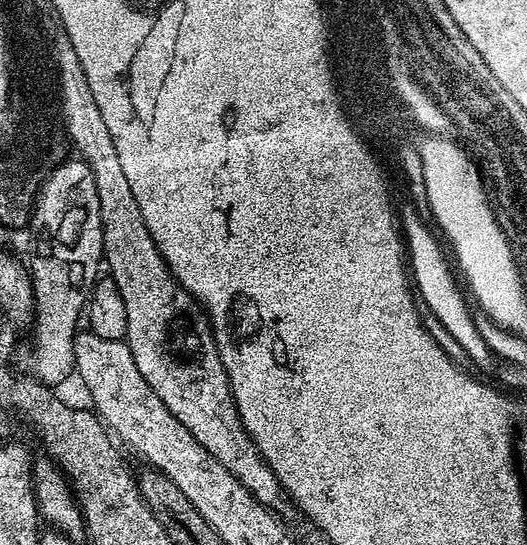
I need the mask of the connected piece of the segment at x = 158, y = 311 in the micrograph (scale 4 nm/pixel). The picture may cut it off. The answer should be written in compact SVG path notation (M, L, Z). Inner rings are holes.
M61 37L57 43L55 78L59 84L60 110L68 142L74 148L77 146L76 154L85 160L95 177L95 193L99 193L99 217L103 233L103 263L107 268L108 278L113 279L115 285L119 285L119 294L123 296L123 306L127 309L127 333L124 342L128 343L131 349L131 357L135 357L139 373L143 373L143 381L147 381L147 385L155 389L159 401L167 405L169 412L188 429L191 437L195 437L195 441L199 441L199 445L203 445L203 449L207 449L207 453L211 453L211 457L215 457L215 461L223 465L223 469L230 471L264 507L268 507L274 513L282 513L281 511L291 507L290 500L281 486L279 477L269 467L269 462L257 452L253 439L241 424L233 400L233 387L229 384L229 378L223 369L223 361L219 357L219 349L213 336L213 325L208 314L170 273L165 258L151 237L143 221L143 213L139 213L139 201L135 201L135 193L131 193L131 184L127 182L127 176L123 173L123 165L119 165L119 153L115 153L115 141L111 141L107 121L103 121L103 113L99 113L99 105L95 105L91 85L87 85L83 65L65 37Z

